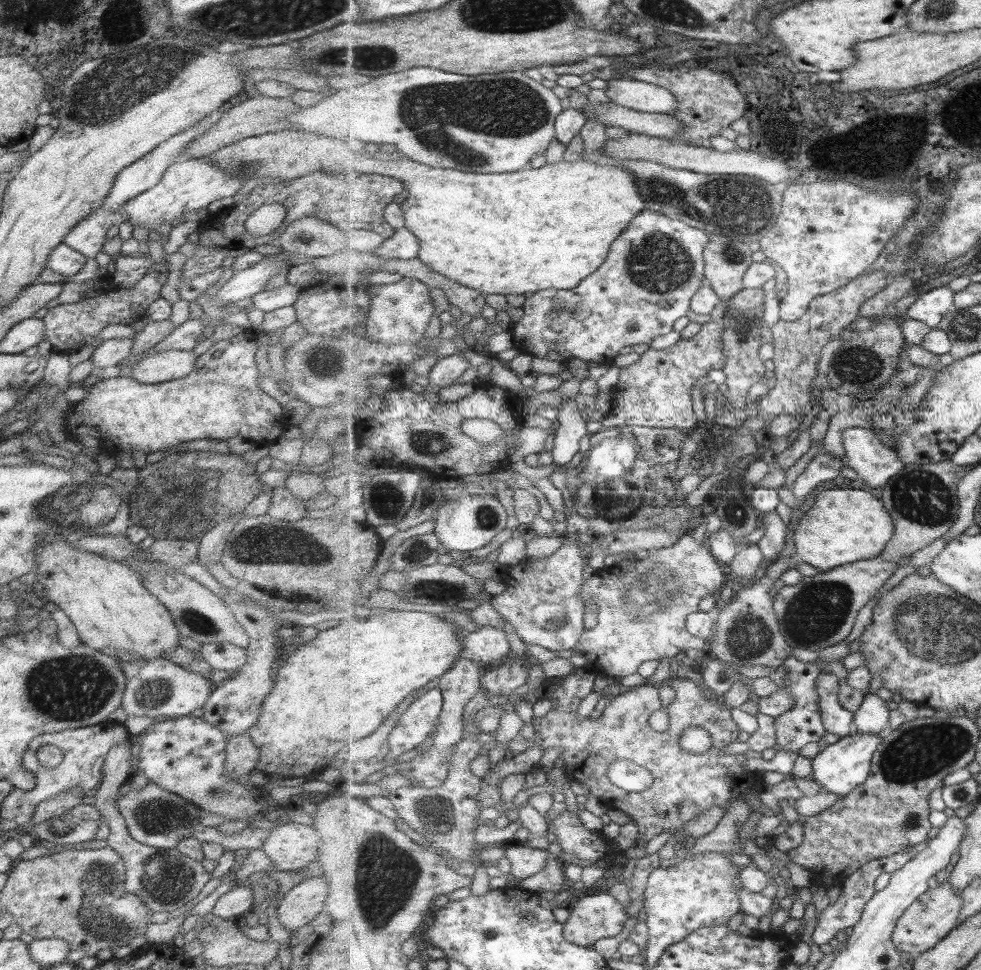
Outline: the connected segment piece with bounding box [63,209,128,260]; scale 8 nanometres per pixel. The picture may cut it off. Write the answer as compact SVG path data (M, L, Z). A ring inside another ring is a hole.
M96 210L87 218L80 220L66 235L63 243L86 256L87 260L96 259L96 255L101 252L108 240L108 230L127 220L128 217L124 215L124 211Z

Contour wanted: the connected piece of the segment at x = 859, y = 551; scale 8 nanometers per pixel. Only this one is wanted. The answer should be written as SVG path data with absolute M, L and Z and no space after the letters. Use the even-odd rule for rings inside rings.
M836 488L824 491L818 504L804 515L796 531L797 554L823 571L878 558L894 538L896 525L884 502L864 489Z

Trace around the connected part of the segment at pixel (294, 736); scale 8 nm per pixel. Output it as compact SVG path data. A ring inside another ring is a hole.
M369 610L365 614L357 615L344 615L340 618L339 623L336 628L329 628L328 630L319 631L320 634L308 642L306 646L298 648L294 652L294 648L289 648L289 657L283 660L284 664L278 663L275 668L274 677L274 687L270 690L270 694L266 696L262 704L262 710L260 716L258 716L258 721L254 726L250 727L247 731L250 740L254 742L254 746L260 748L260 759L258 760L256 769L262 770L262 772L267 774L281 774L286 777L296 777L296 776L308 776L312 772L322 772L326 766L324 766L324 750L314 750L314 748L326 748L328 754L334 754L338 752L340 748L340 740L364 740L368 738L370 734L374 734L384 722L386 718L396 712L396 708L418 689L423 689L424 686L428 686L432 680L440 680L442 676L446 675L446 672L450 672L454 668L454 664L460 656L460 652L463 649L463 642L466 633L463 634L463 638L458 639L458 634L456 633L456 624L446 621L441 615L436 615L432 613L426 613L422 611L373 611Z

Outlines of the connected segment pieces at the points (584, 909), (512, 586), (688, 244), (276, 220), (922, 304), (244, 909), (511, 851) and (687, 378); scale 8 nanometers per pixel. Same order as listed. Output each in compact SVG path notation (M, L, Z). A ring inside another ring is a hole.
M608 890L581 899L565 922L566 940L594 947L603 938L618 936L628 922L626 906Z
M566 535L566 540L564 541L562 547L558 549L552 556L546 559L528 559L522 564L518 566L510 566L504 565L502 568L500 576L503 578L503 581L507 585L506 591L503 591L501 594L492 596L490 600L490 604L500 615L503 615L506 620L513 625L519 636L524 640L526 644L539 644L544 648L548 648L550 650L557 650L560 652L561 650L574 650L583 639L584 633L589 629L586 628L586 600L581 597L581 590L584 586L584 583L587 582L586 578L584 578L584 570L586 570L586 565L588 559L585 557L585 552L587 550L579 543L576 537Z
M653 209L644 210L638 218L634 218L630 230L614 242L614 252L610 252L610 260L598 272L594 272L594 275L588 276L580 286L570 290L550 288L537 292L526 300L523 305L525 319L518 321L511 330L516 338L515 347L546 359L554 351L554 347L560 345L558 354L565 362L569 358L580 358L587 362L611 365L618 355L622 355L624 348L638 344L651 345L658 336L674 332L680 318L690 316L694 297L707 280L705 250L710 244L710 238L710 233L694 228L693 225Z
M264 204L256 208L245 222L246 231L255 236L273 234L285 222L286 208L282 204Z
M948 285L937 287L923 294L908 310L910 318L916 319L940 328L943 320L953 311L957 299L957 292Z
M240 883L220 896L213 908L213 914L225 919L240 918L253 913L253 902L254 893L251 887L244 887Z
M513 845L507 849L507 858L512 862L511 877L521 882L540 874L550 864L552 856L548 849L536 849L528 845Z
M712 320L703 325L701 333L694 338L690 340L681 338L678 344L664 350L650 349L637 363L622 368L619 381L613 388L615 407L609 416L604 417L602 421L604 428L632 425L652 428L690 428L700 423L694 412L694 384L700 378L709 376L713 370L724 370L727 364L725 334L724 323Z

